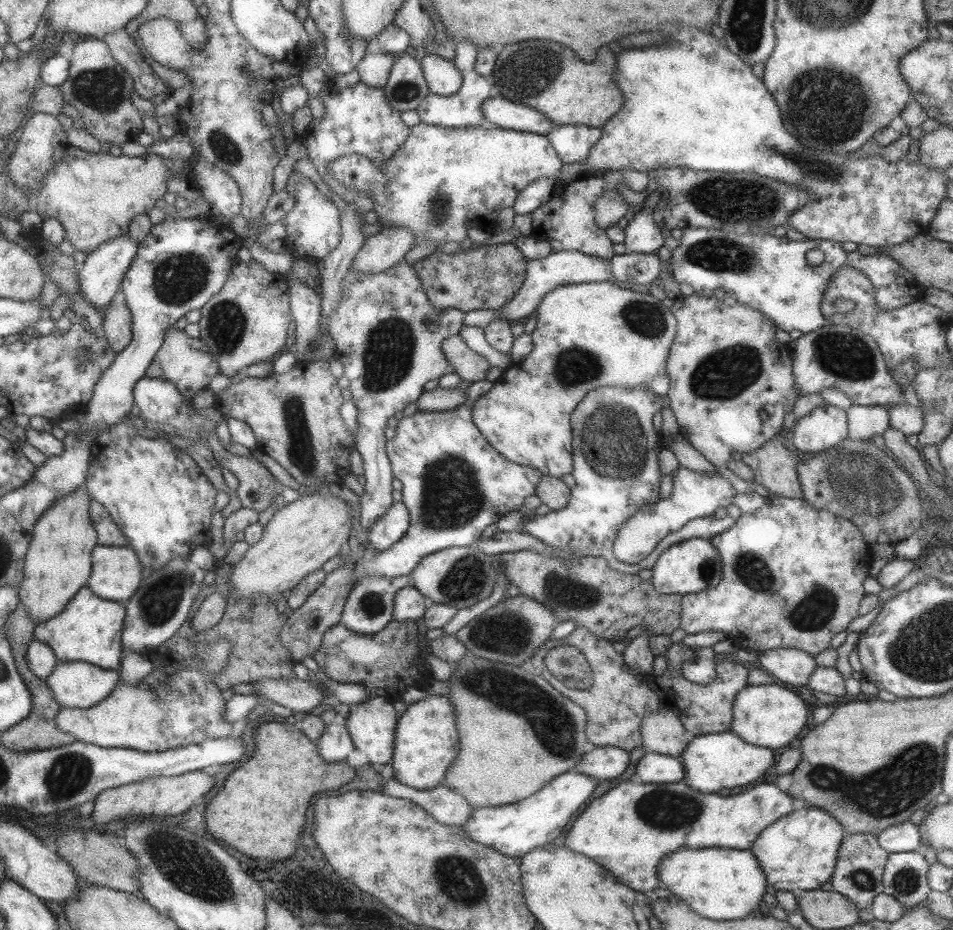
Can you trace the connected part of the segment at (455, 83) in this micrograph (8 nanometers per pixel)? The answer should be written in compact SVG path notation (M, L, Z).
M427 53L421 58L419 64L430 93L443 98L459 90L462 76L452 60Z

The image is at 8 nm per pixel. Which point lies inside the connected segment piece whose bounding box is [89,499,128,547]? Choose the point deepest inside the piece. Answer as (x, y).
(108, 534)

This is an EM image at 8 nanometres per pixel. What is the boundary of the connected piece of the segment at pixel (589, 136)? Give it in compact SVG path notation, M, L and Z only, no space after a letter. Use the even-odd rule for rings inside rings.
M574 124L559 125L546 135L562 164L584 160L600 137L599 128Z

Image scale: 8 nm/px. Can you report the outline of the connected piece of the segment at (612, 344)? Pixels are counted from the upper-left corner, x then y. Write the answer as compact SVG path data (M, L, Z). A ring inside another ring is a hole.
M588 282L579 284L563 284L561 286L555 286L553 290L545 293L545 296L541 299L541 302L537 304L535 308L536 324L535 328L531 332L532 347L531 352L527 356L523 357L523 360L518 364L511 364L507 367L501 376L495 383L492 384L491 389L484 395L477 398L472 404L472 421L475 423L475 427L479 429L483 438L499 452L505 459L520 464L523 466L531 466L541 472L542 475L549 475L555 478L560 478L563 474L569 474L572 471L572 454L571 454L571 425L570 414L575 408L578 402L581 402L581 398L593 390L593 388L599 388L599 386L609 386L611 390L617 389L631 391L633 388L642 387L648 389L657 394L660 397L664 397L669 389L669 380L667 373L665 373L665 356L669 352L669 346L675 338L676 332L676 318L673 316L670 308L663 306L660 300L655 299L648 293L640 293L631 291L631 289L620 288L617 284L611 282Z

